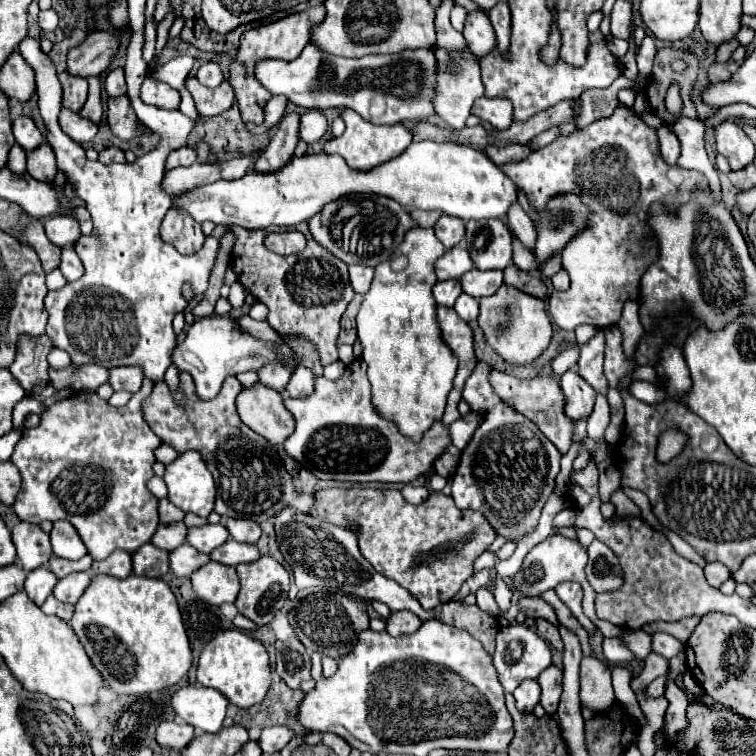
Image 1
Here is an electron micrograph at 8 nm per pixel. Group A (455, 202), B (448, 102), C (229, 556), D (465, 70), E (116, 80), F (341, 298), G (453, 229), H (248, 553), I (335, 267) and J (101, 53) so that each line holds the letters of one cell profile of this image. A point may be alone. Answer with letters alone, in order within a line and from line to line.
A
B D
C H
E
F I
G
J

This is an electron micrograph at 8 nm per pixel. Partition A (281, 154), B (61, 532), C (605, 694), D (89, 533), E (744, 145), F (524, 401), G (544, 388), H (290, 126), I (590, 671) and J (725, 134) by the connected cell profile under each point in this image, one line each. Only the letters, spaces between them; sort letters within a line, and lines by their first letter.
A H
B
C I
D
E J
F G

